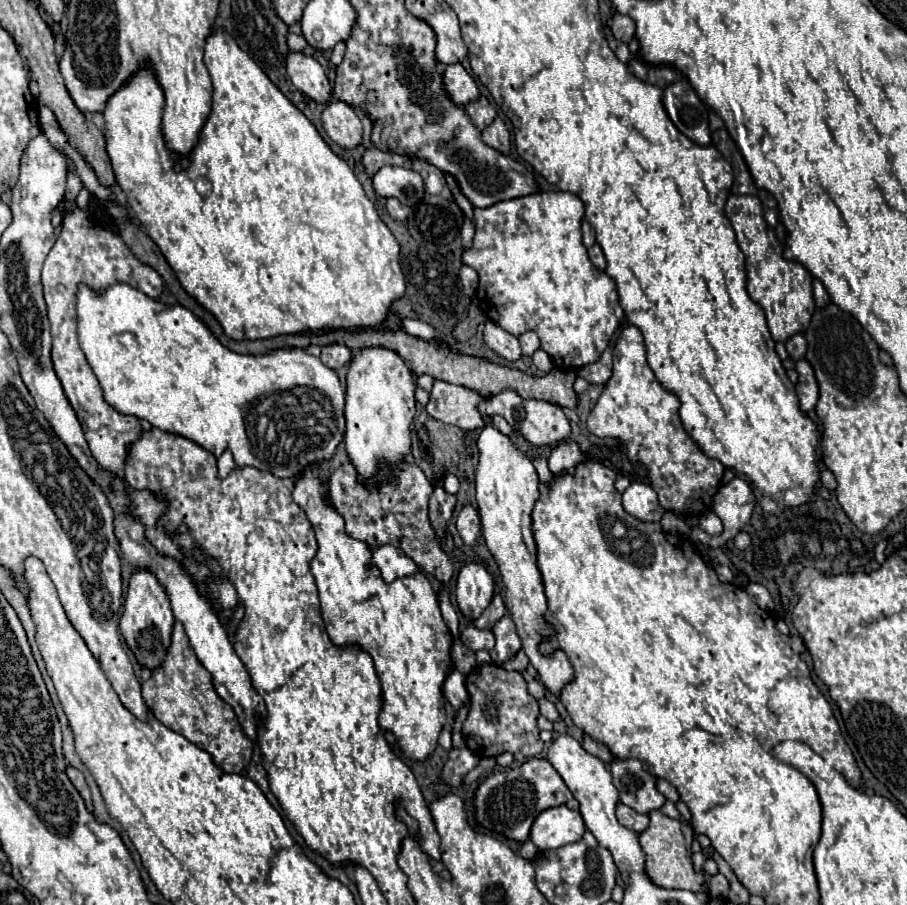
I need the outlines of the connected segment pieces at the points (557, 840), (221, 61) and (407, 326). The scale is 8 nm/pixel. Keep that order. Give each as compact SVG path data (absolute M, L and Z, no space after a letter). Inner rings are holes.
M556 806L540 812L530 828L530 840L540 850L562 848L580 840L586 826L580 812L570 810L568 806Z
M212 28L210 36L204 44L204 64L212 76L214 84L214 96L212 96L212 112L206 120L206 124L200 130L198 142L192 150L190 164L182 168L182 172L174 170L174 152L166 148L164 136L162 136L162 110L164 110L164 90L160 88L156 74L150 68L136 70L124 88L118 88L104 106L104 124L106 124L106 150L114 168L116 182L124 190L128 198L128 206L138 218L138 222L144 226L148 236L156 242L172 270L176 272L182 288L196 298L214 318L222 324L226 336L234 340L258 340L258 338L272 338L280 334L298 334L304 330L334 330L334 328L346 328L346 330L358 330L358 328L376 328L384 322L386 312L390 304L404 296L406 280L400 270L398 258L400 258L400 246L392 232L386 228L386 224L380 220L376 206L366 198L362 184L350 170L350 166L338 158L330 146L324 142L324 138L318 134L314 124L276 88L276 84L264 74L264 70L224 32L224 28ZM206 178L212 184L210 194L202 196L196 190L196 180Z
M402 318L400 324L402 324L402 330L404 330L404 332L408 332L408 334L412 334L412 336L418 336L418 338L422 338L422 340L436 340L436 338L438 338L436 330L434 330L430 324L422 322L422 320Z

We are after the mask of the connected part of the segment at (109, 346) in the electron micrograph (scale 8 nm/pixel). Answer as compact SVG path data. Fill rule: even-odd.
M78 284L78 304L76 304L76 316L78 316L78 342L82 352L86 354L86 360L92 368L92 372L96 374L100 386L104 388L104 398L108 404L112 404L118 412L122 414L132 414L136 418L146 418L152 426L184 436L196 444L200 444L202 448L206 448L208 452L212 452L216 458L230 448L234 454L234 462L238 468L242 466L254 466L262 472L270 472L278 478L296 478L296 474L300 474L306 466L314 464L314 462L322 462L326 458L332 458L338 442L344 438L344 390L340 386L340 380L336 376L336 372L328 366L324 366L320 362L320 358L308 354L302 348L278 348L272 350L268 354L262 356L252 356L252 354L236 354L232 350L228 350L226 346L222 346L216 336L184 306L176 304L176 306L166 306L158 300L152 300L150 296L146 296L144 292L128 286L128 284L112 284L108 286L104 292L96 292L92 288L88 288L86 284Z

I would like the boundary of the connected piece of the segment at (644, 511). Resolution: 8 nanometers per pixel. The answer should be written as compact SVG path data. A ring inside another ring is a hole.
M632 482L626 492L622 494L622 504L624 510L632 516L636 516L642 522L654 522L654 510L656 510L656 522L664 516L664 508L658 504L658 496L648 484L642 482ZM656 500L656 506L654 506Z

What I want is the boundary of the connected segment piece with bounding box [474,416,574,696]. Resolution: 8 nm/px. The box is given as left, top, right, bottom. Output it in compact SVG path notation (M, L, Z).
M484 416L486 426L480 428L476 436L478 448L478 468L476 468L476 502L482 520L482 534L486 538L486 546L492 552L504 586L506 596L504 604L516 624L516 632L522 640L522 650L530 658L530 664L538 670L540 680L552 694L560 694L564 684L574 678L572 664L568 662L564 652L554 652L552 656L542 656L538 652L538 644L554 634L554 630L546 624L546 596L542 586L542 576L536 566L536 542L532 534L532 508L538 500L538 474L532 462L518 450L518 446L510 440L510 436L496 430L488 424L488 416Z

